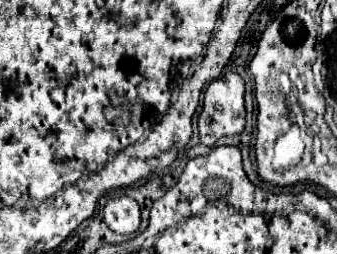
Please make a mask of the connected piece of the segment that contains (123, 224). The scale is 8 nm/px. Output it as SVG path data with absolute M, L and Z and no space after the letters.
M131 196L111 198L105 204L105 224L117 234L133 234L139 228L139 204Z

